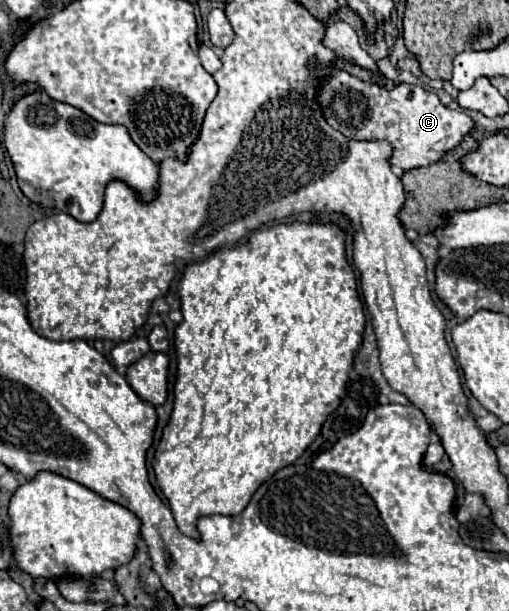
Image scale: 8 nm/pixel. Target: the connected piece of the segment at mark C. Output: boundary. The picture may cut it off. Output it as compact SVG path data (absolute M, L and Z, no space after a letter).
M335 70L323 78L317 88L317 104L327 124L343 136L367 142L387 140L393 146L389 164L401 170L421 168L433 164L433 160L441 160L441 152L455 148L463 134L473 128L473 122L465 112L445 108L437 94L423 86L401 82L393 90L387 90L373 82L363 82L345 70Z

